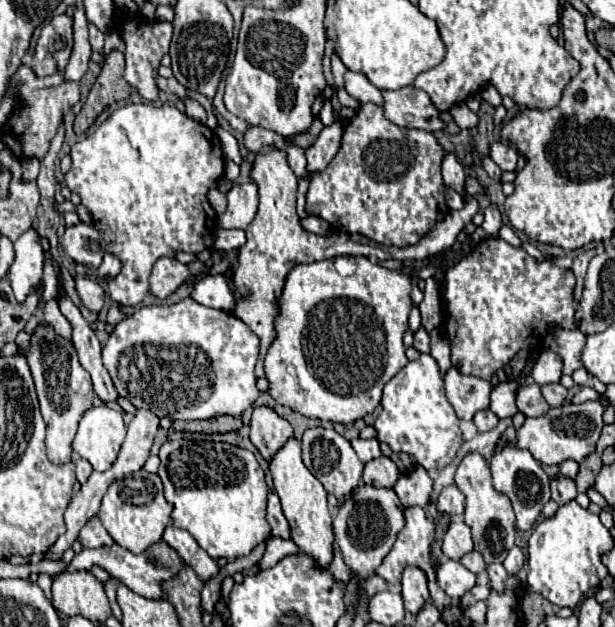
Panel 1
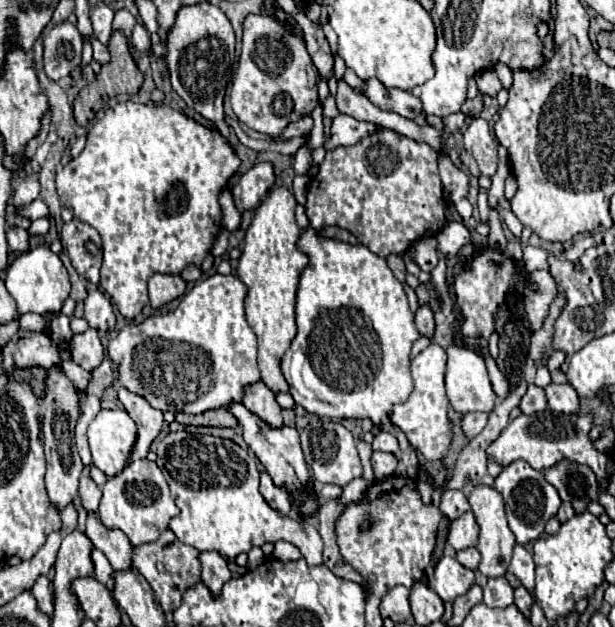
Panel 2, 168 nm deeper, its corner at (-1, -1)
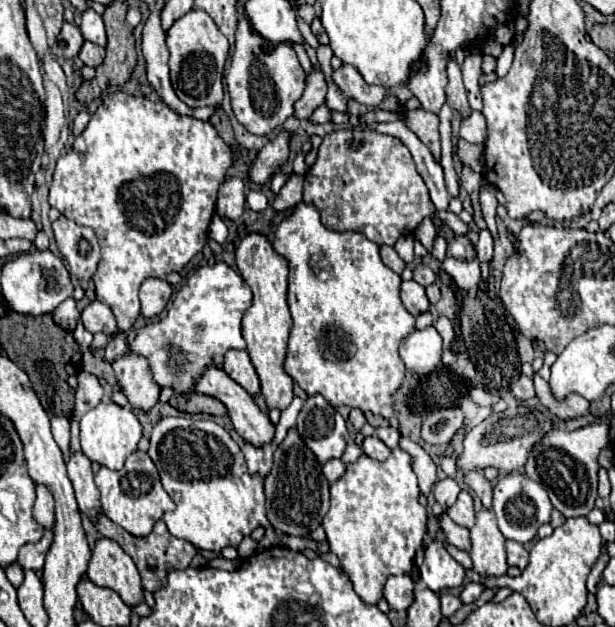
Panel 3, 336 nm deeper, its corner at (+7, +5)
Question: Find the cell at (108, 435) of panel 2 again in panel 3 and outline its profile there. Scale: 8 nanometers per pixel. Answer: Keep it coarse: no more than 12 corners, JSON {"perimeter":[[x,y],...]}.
{"perimeter":[[100,402],[80,420],[82,452],[122,470],[142,426],[132,410]]}

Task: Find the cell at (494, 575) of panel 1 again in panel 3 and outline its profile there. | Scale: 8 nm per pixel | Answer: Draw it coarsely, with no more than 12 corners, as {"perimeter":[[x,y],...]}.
{"perimeter":[[480,582],[464,586],[460,598],[472,604],[488,590]]}

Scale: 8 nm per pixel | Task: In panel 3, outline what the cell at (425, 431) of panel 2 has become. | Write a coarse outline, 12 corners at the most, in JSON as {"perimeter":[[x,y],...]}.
{"perimeter":[[434,326],[400,346],[406,370],[418,378],[438,370],[442,338]]}

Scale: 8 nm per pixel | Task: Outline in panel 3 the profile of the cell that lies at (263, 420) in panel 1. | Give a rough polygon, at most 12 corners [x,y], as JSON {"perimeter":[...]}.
{"perimeter":[[230,350],[226,374],[250,396],[260,394],[258,374],[244,350]]}

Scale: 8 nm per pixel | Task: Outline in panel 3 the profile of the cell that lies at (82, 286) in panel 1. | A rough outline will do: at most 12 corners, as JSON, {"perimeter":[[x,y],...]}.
{"perimeter":[[92,300],[82,310],[82,324],[92,334],[116,332],[112,310]]}

